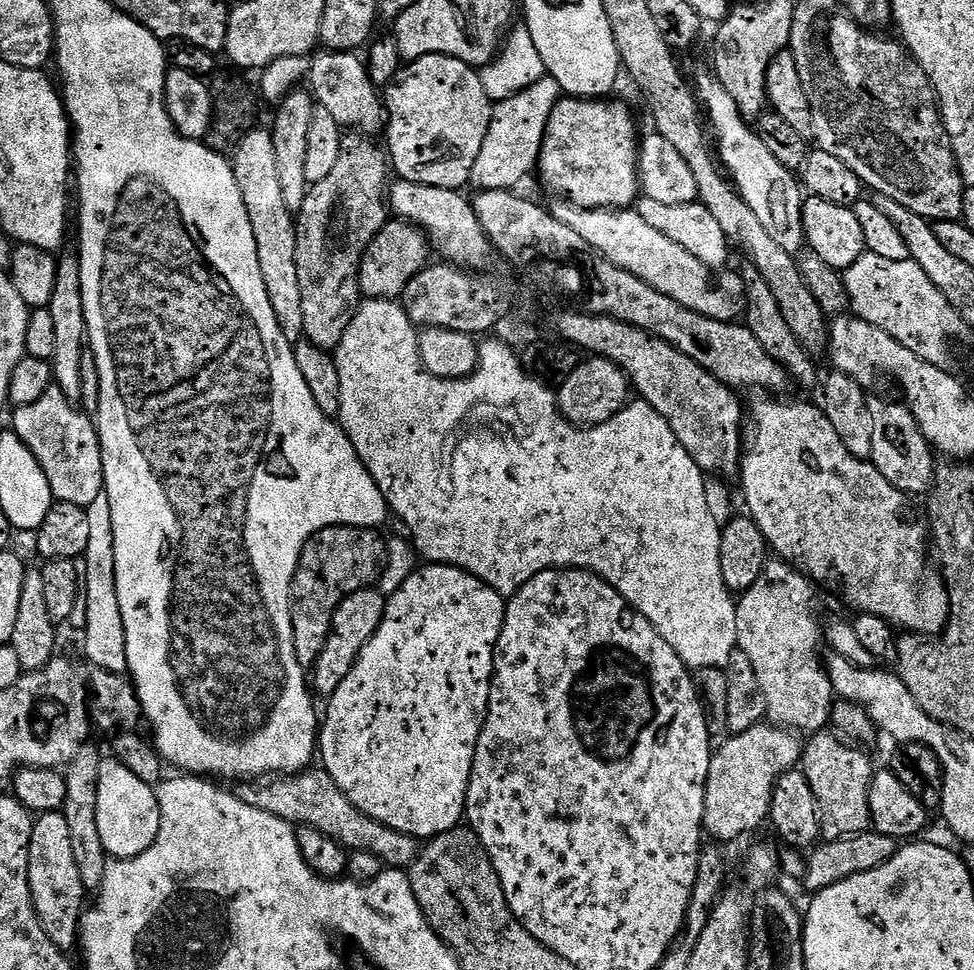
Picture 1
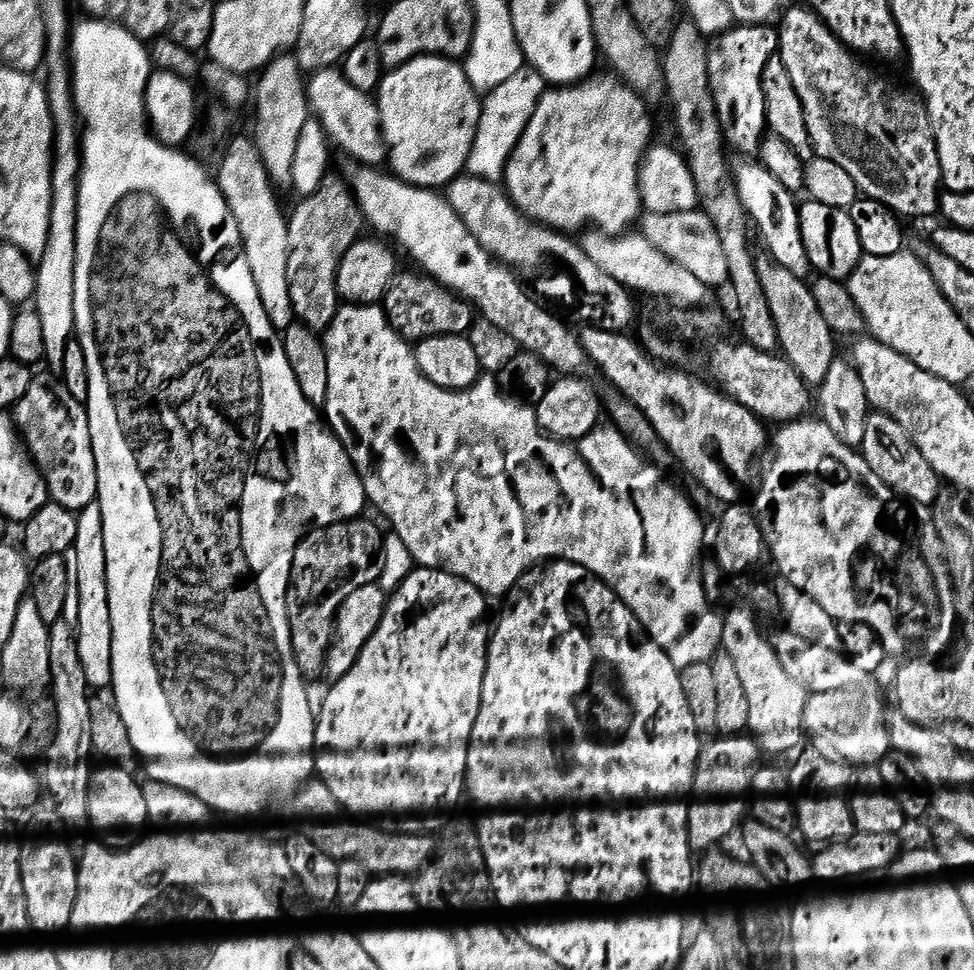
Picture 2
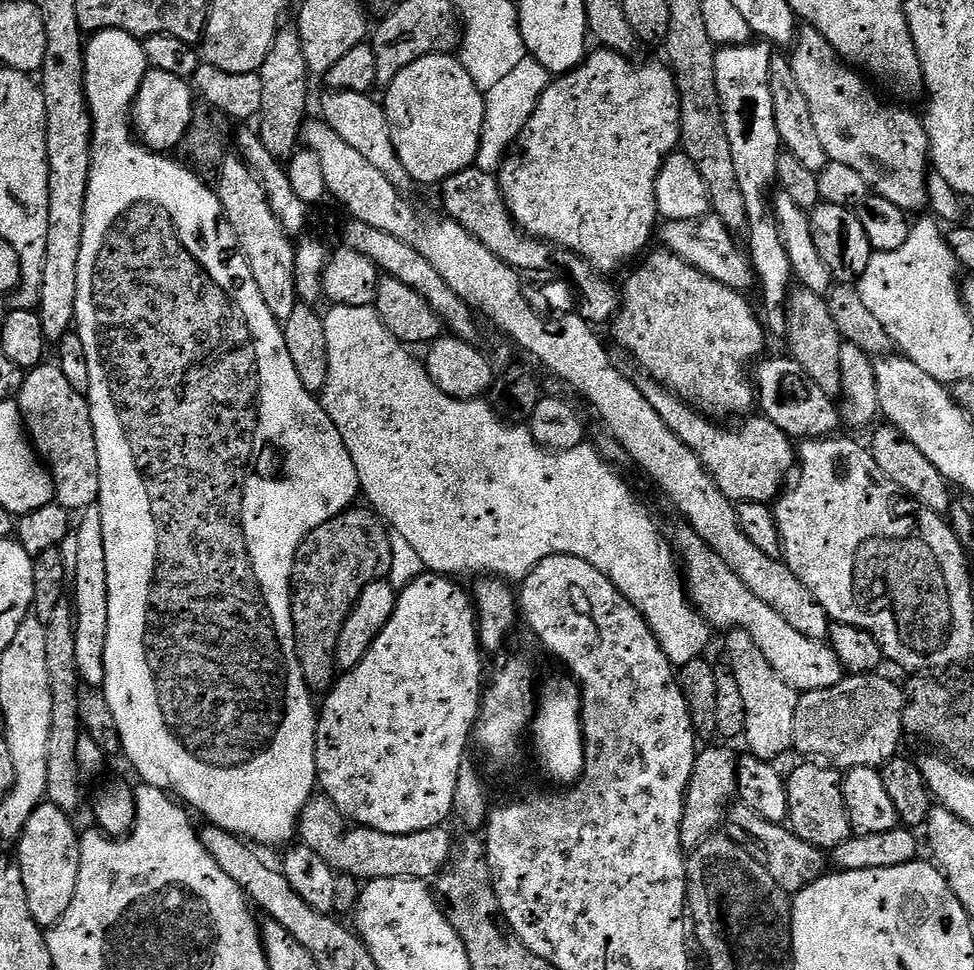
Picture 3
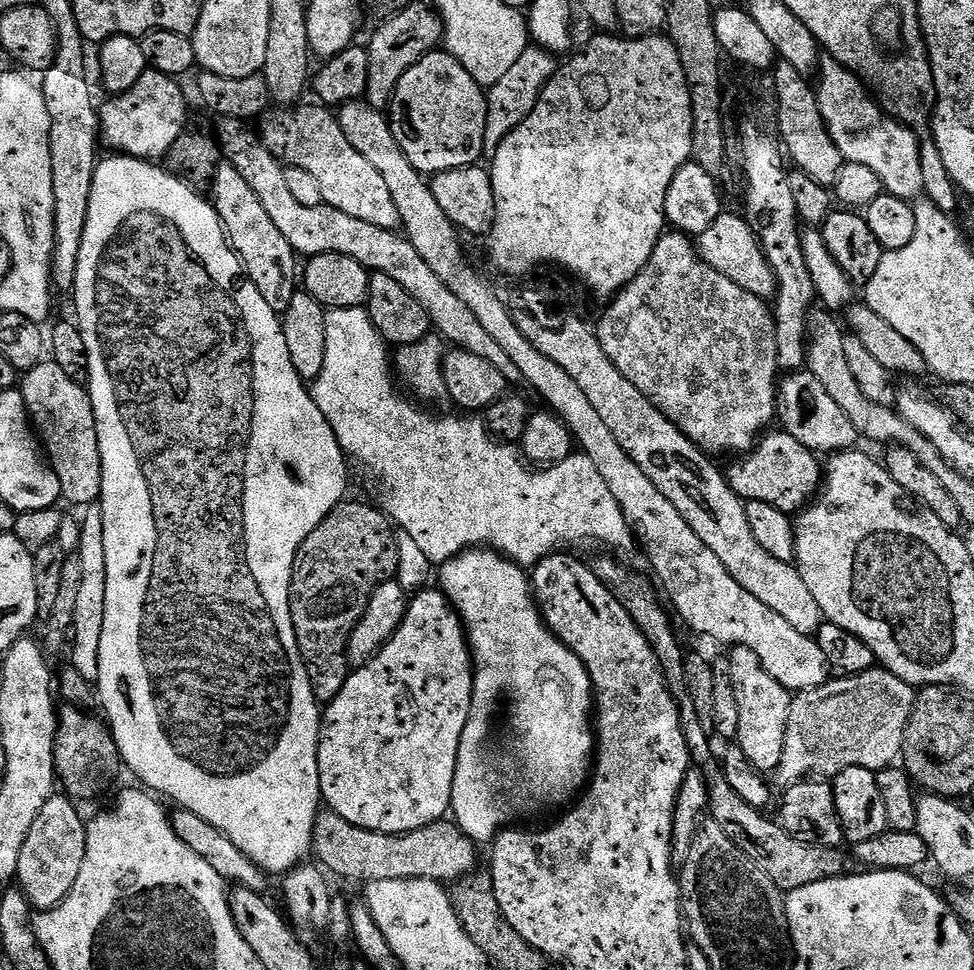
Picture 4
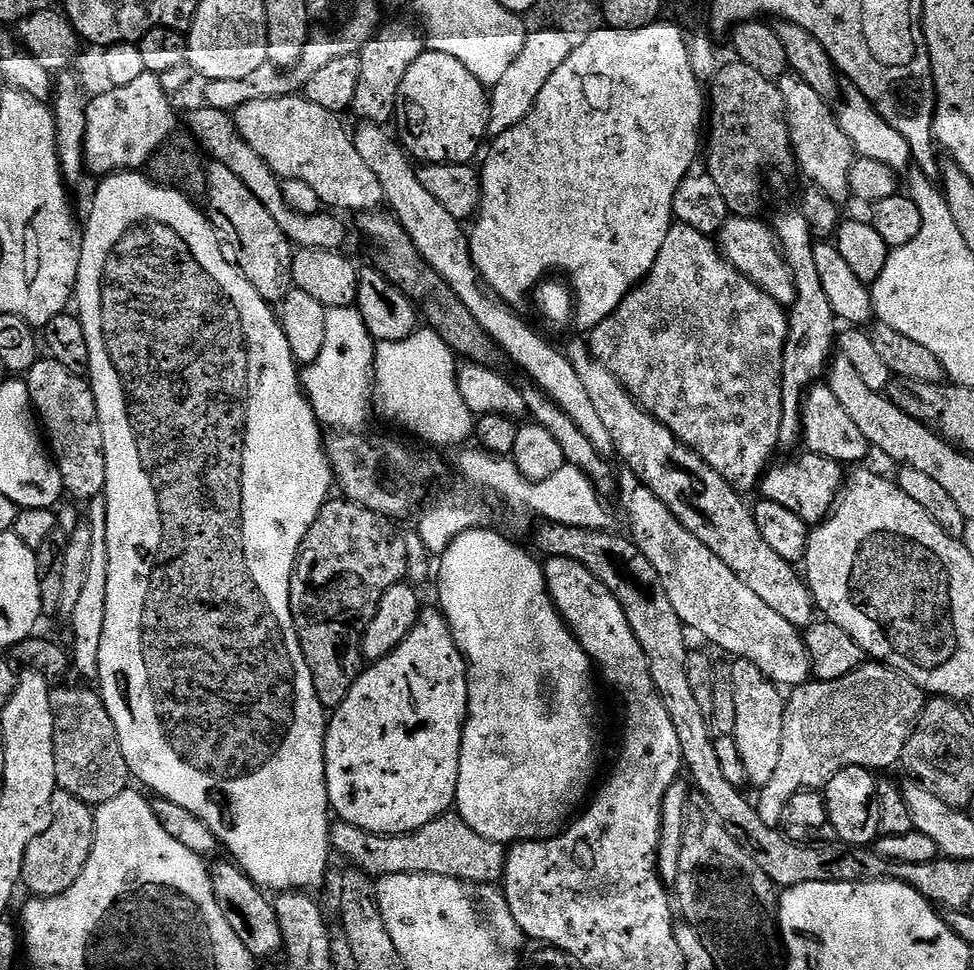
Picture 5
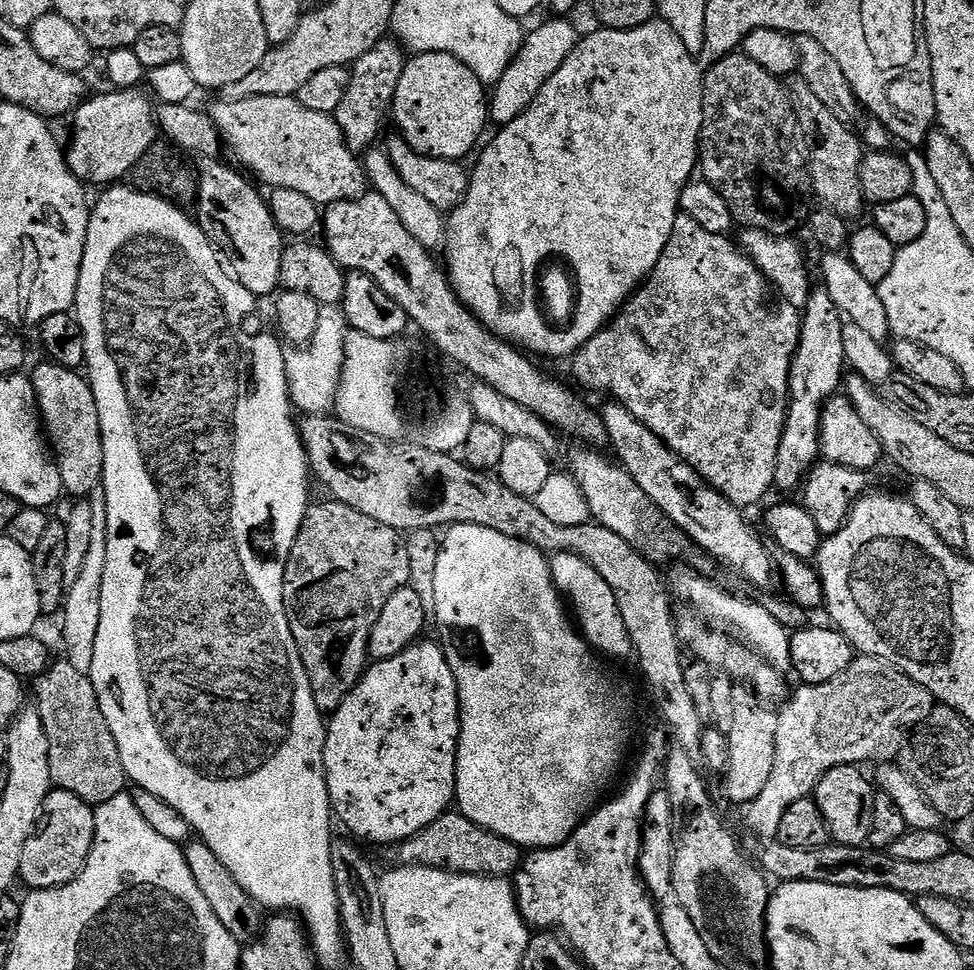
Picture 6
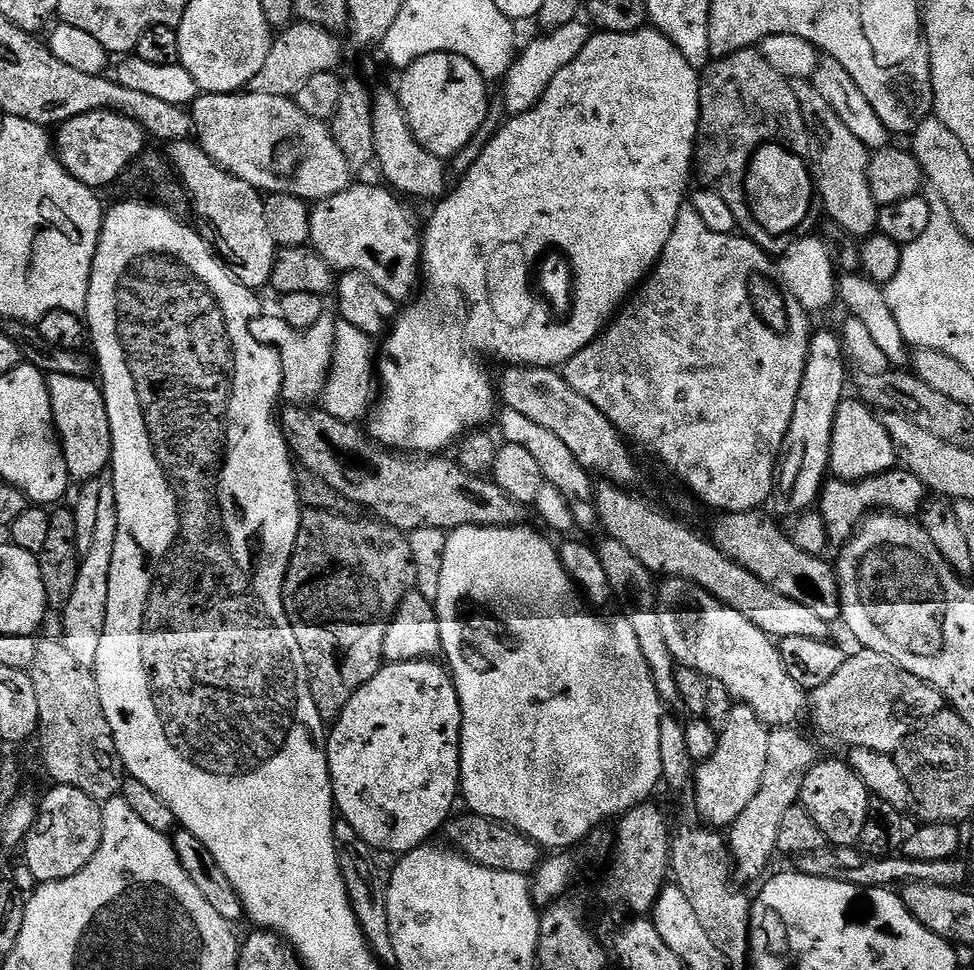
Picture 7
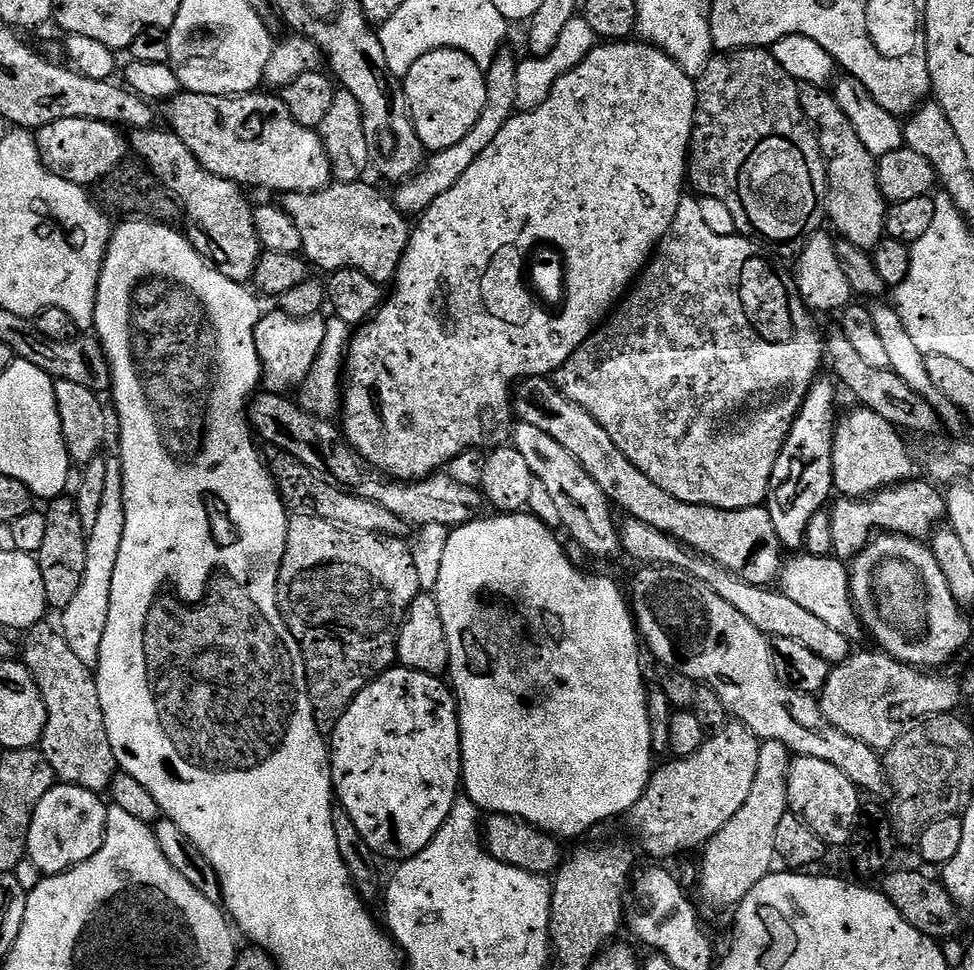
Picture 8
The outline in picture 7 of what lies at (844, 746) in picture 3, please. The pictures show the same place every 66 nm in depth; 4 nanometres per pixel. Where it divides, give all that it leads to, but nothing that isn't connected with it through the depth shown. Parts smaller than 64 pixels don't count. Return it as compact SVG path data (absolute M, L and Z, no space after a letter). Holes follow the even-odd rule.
M860 648L842 662L838 674L823 686L811 689L810 716L824 736L845 744L845 749L865 748L889 754L902 743L900 727L911 720L923 722L934 714L945 711L944 695L934 686L914 678L890 658L874 654L874 650ZM789 726L773 727L769 731L770 746L762 786L758 794L754 794L750 806L746 806L746 810L742 810L740 817L727 829L726 843L732 857L735 875L741 881L756 879L759 881L769 871L768 863L771 862L772 856L777 855L776 843L782 818L786 815L786 810L797 807L802 782L812 765L817 763L815 746L802 733L795 732L796 730L795 727Z

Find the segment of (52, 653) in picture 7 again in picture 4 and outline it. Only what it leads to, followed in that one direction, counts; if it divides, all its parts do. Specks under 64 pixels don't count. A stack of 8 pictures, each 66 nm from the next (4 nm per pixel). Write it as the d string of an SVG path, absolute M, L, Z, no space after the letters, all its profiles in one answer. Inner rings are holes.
M64 706L59 709L56 722L56 778L59 787L73 801L96 800L112 788L122 772L120 751L112 730L103 719L95 720L85 709Z

